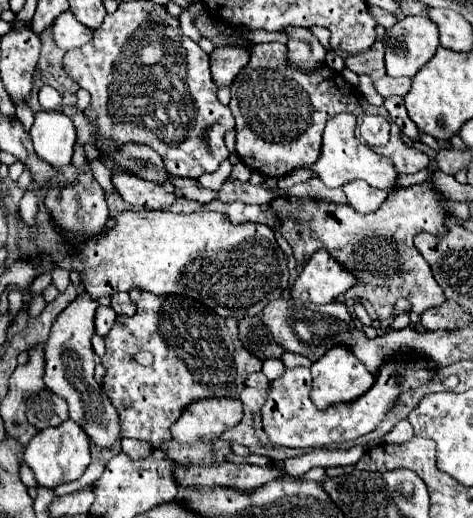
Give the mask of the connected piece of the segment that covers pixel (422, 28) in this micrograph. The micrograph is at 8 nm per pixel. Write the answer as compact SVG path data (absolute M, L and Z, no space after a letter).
M405 16L385 32L387 76L415 76L439 46L437 26L427 16Z

